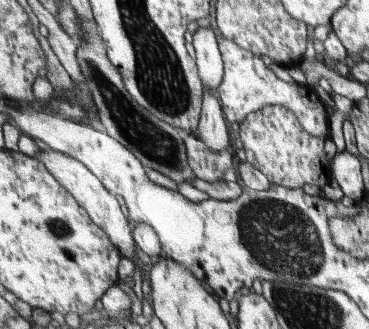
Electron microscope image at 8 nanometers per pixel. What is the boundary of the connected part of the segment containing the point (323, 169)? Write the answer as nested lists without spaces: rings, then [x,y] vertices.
[[[270,104],[249,113],[240,123],[239,138],[243,143],[242,151],[245,154],[245,161],[261,172],[270,184],[293,189],[301,188],[303,184],[311,184],[316,188],[321,188],[331,178],[329,164],[325,164],[323,138],[307,134],[298,118],[287,107]]]

